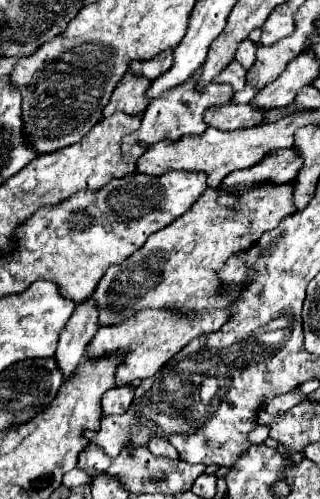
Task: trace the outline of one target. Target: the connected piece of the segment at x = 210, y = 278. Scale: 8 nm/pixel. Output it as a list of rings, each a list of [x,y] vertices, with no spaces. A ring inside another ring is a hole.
[[[291,184],[277,188],[241,186],[237,190],[241,204],[237,206],[237,210],[227,210],[221,208],[217,202],[217,188],[207,188],[203,196],[193,204],[191,212],[185,212],[167,228],[151,234],[147,242],[123,264],[111,266],[107,270],[95,294],[99,308],[99,326],[123,324],[123,320],[129,320],[143,308],[161,308],[189,316],[207,312],[211,308],[227,308],[233,294],[219,294],[217,270],[221,270],[227,258],[231,258],[235,252],[249,248],[261,238],[263,232],[273,230],[285,216],[295,212],[291,192]],[[147,256],[151,256],[151,262]]]

